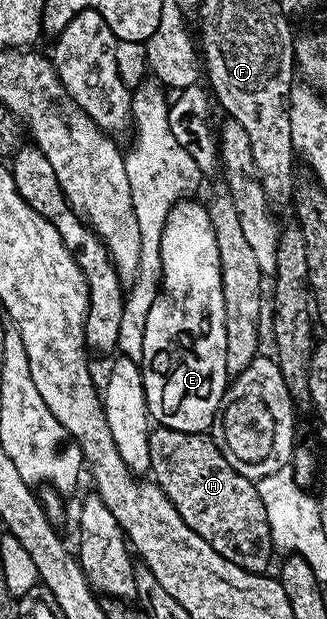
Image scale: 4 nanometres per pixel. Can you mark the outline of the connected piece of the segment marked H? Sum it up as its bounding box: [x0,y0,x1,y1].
[150,426,272,573]

